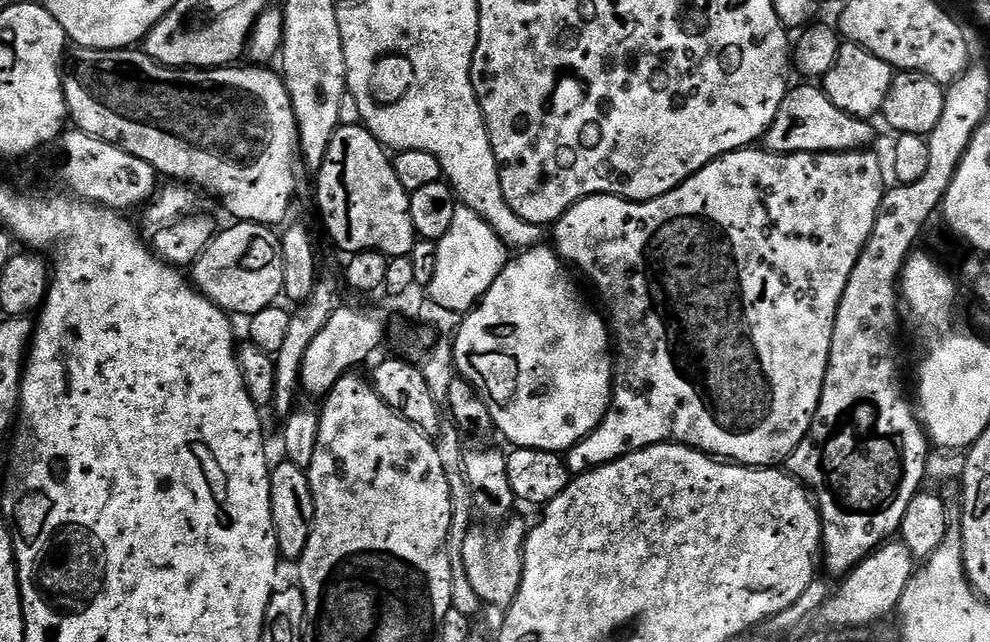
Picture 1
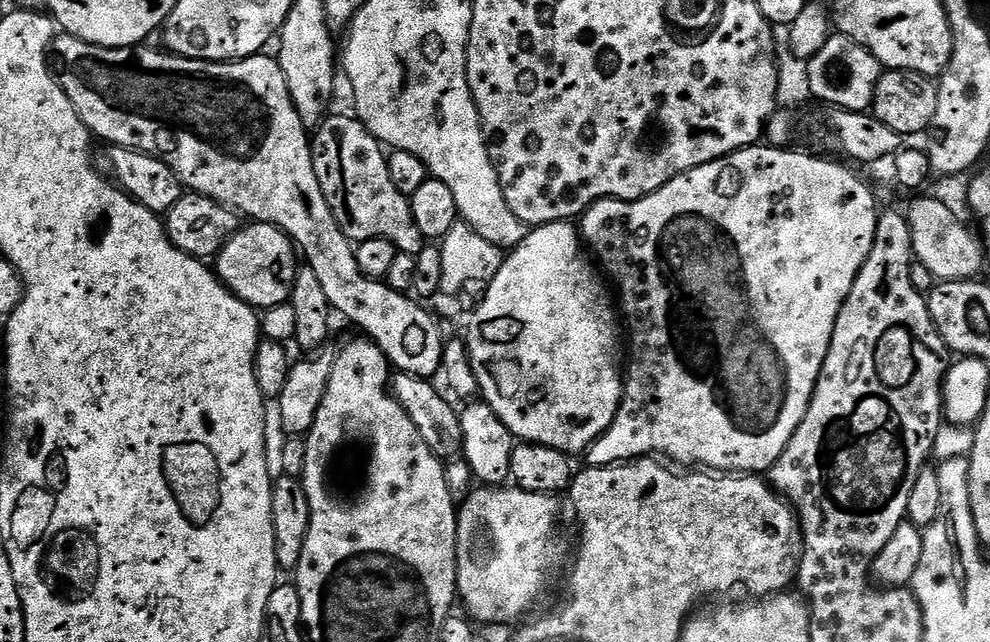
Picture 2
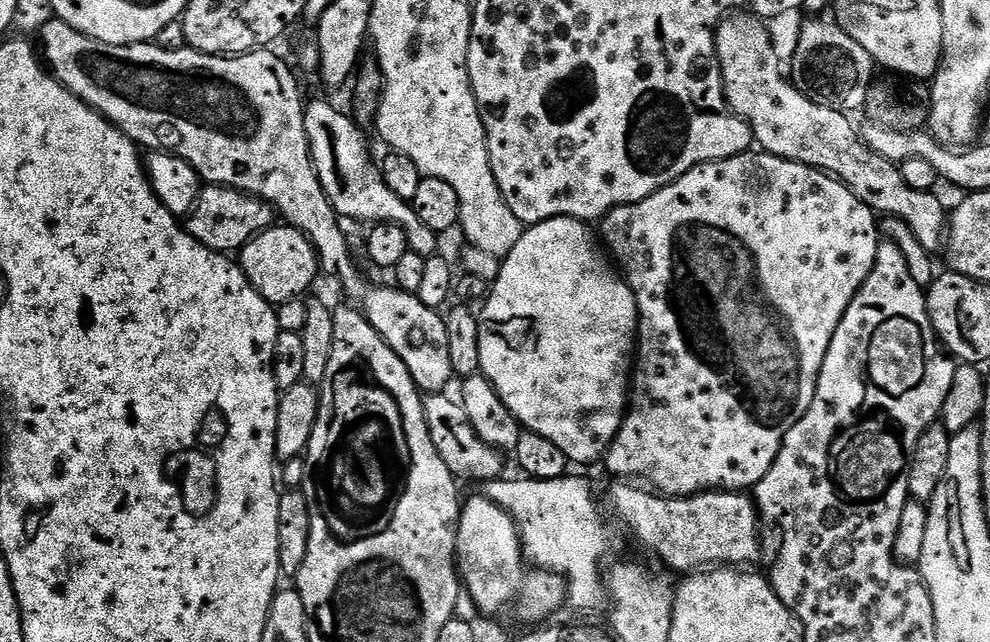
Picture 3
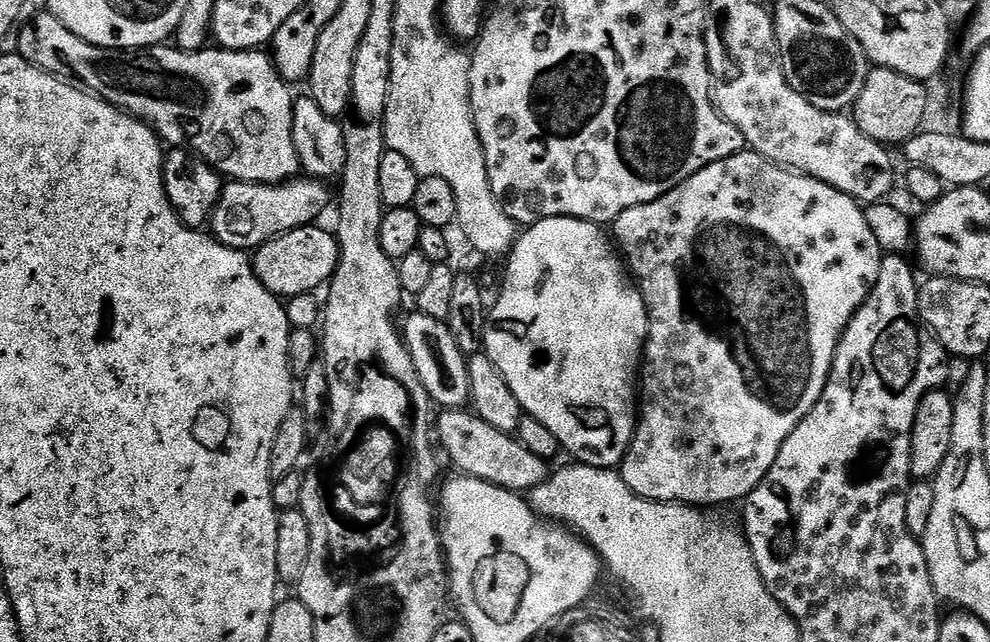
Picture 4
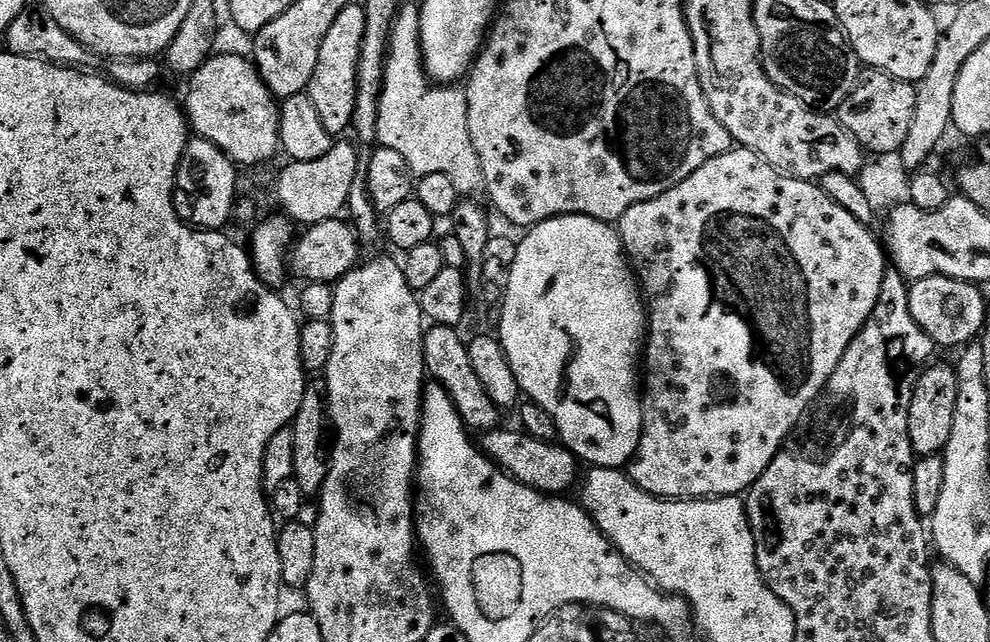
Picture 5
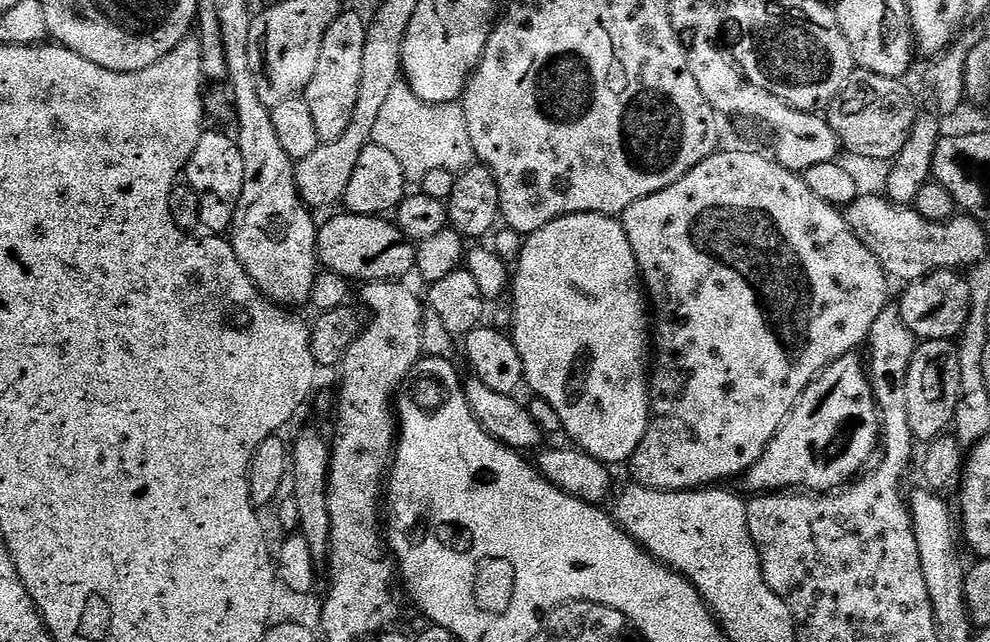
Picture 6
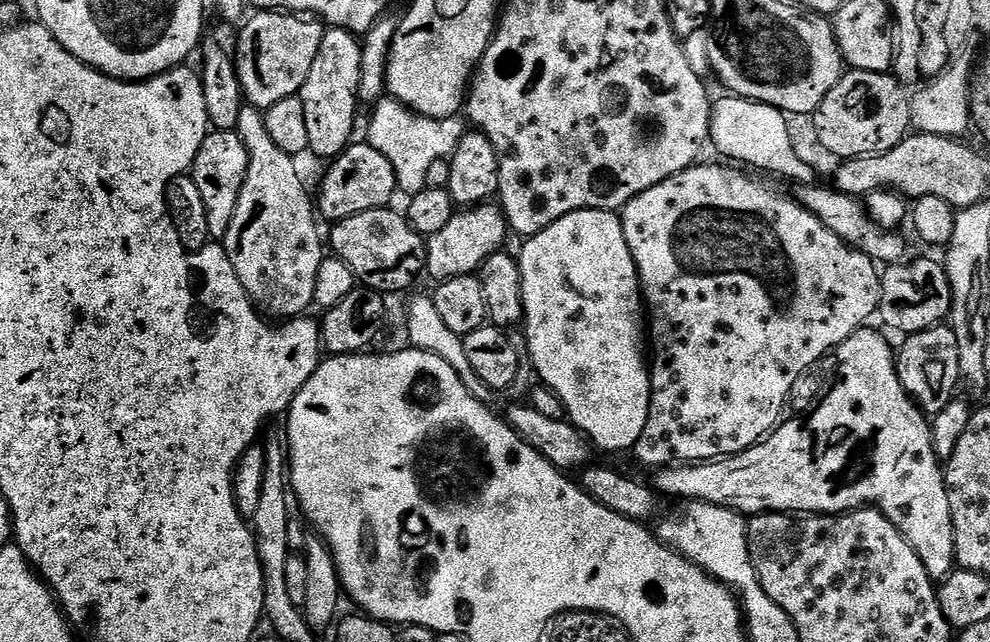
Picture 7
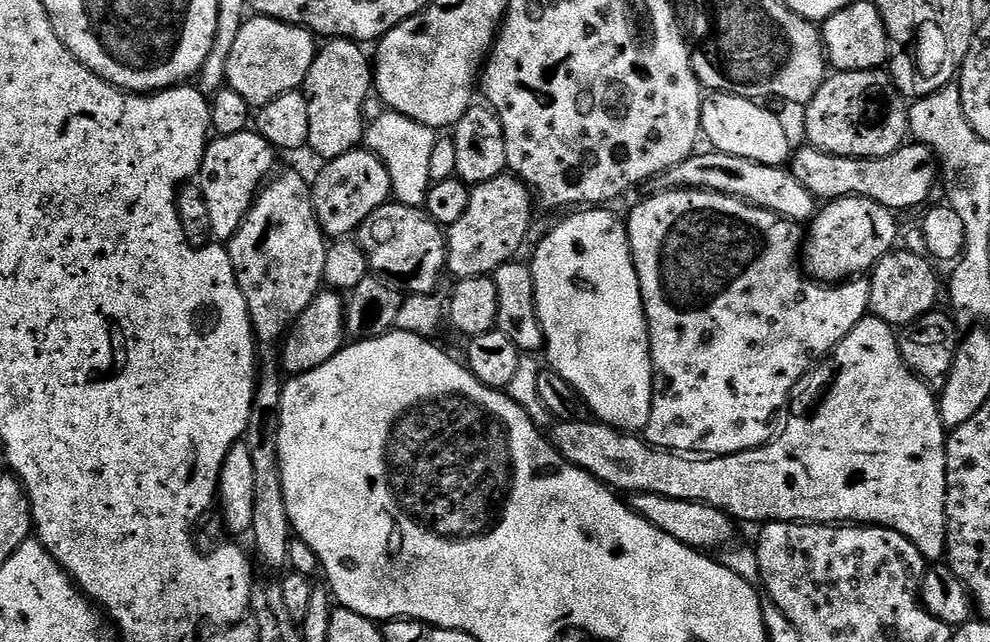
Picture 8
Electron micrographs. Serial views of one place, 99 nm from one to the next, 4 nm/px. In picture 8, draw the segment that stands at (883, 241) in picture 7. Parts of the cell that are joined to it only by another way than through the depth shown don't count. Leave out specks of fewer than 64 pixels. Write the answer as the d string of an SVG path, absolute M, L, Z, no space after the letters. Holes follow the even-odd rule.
M715 150L701 151L684 159L678 166L665 172L662 180L676 190L697 192L717 192L723 196L733 196L762 210L770 210L782 218L791 220L797 226L804 226L816 217L818 201L787 167L763 165L761 162L735 157Z

